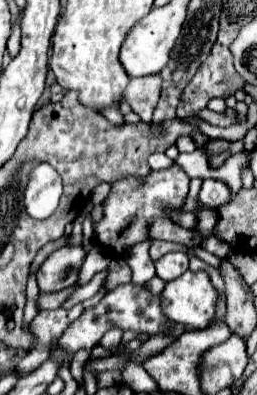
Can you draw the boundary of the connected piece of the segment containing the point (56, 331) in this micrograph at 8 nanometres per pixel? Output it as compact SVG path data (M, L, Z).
M97 295L79 303L79 305L75 305L69 311L63 311L63 309L43 309L43 311L39 311L37 317L29 325L29 331L33 331L33 339L37 339L37 343L33 343L33 349L29 349L27 357L23 357L21 363L17 365L19 375L23 377L23 375L29 375L33 369L37 369L49 357L51 345L61 337L63 329L73 319L77 319L85 309L89 309L93 305L97 305Z

